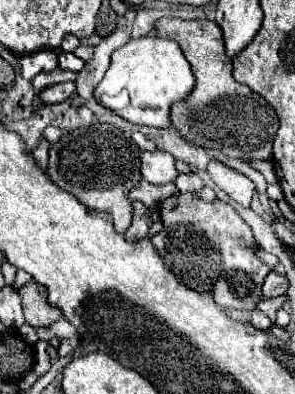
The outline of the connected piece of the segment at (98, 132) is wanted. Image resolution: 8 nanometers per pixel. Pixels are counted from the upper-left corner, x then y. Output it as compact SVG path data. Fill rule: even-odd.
M93 124L71 130L61 136L49 150L49 178L65 192L73 194L89 210L109 212L113 216L115 230L123 234L131 224L131 202L127 198L133 182L141 180L137 144L119 128L111 124Z

